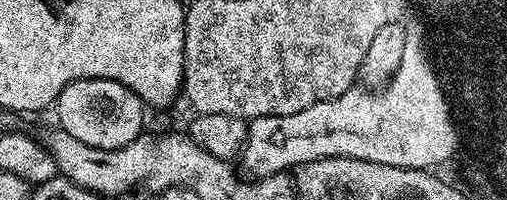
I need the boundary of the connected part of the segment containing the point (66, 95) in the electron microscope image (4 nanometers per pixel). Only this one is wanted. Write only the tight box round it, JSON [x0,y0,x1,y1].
[55,79,143,149]

